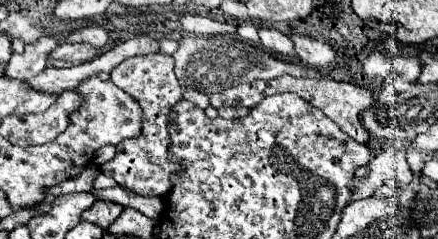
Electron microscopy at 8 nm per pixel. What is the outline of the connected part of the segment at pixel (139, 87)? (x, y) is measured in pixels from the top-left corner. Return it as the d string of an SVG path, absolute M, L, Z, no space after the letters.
M165 55L129 57L111 71L111 81L127 91L143 109L143 133L125 139L117 145L117 155L101 165L105 175L111 175L121 187L129 187L139 195L165 197L173 183L171 177L181 171L181 163L169 159L169 111L183 99L183 89L173 73L173 59Z

